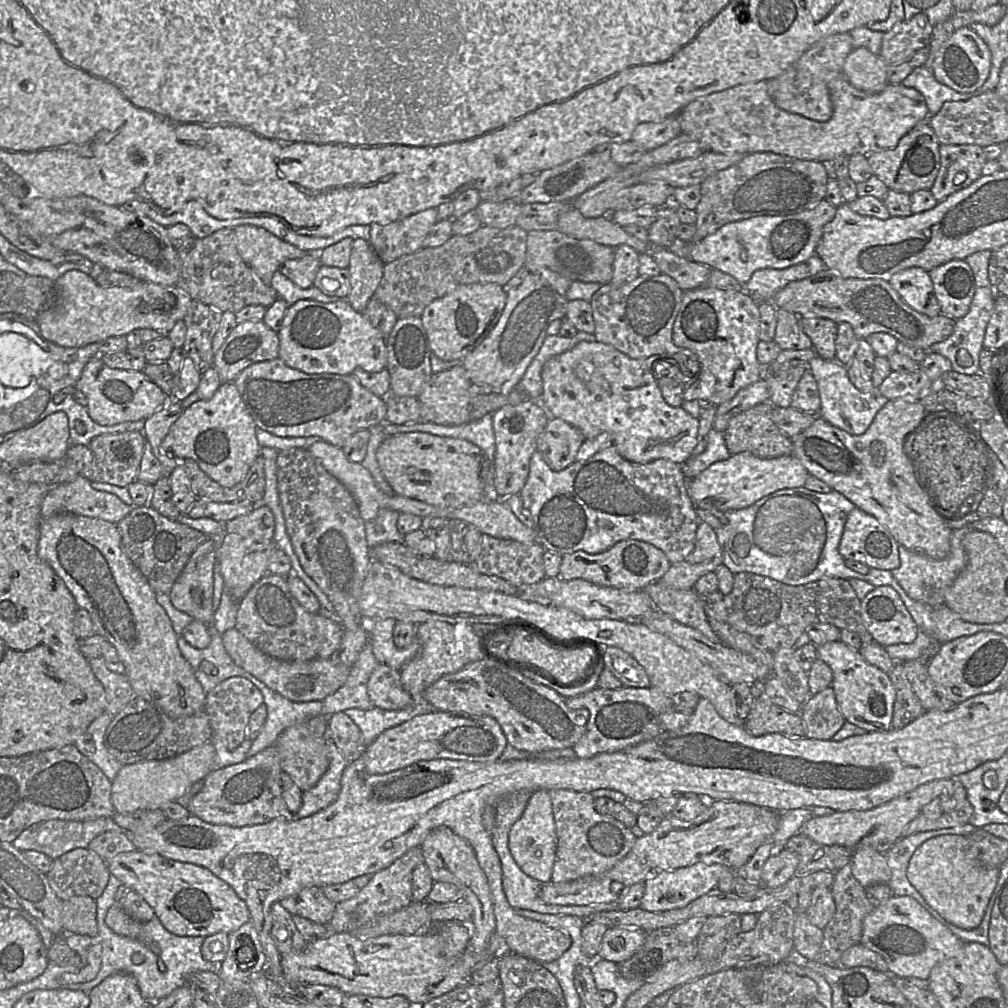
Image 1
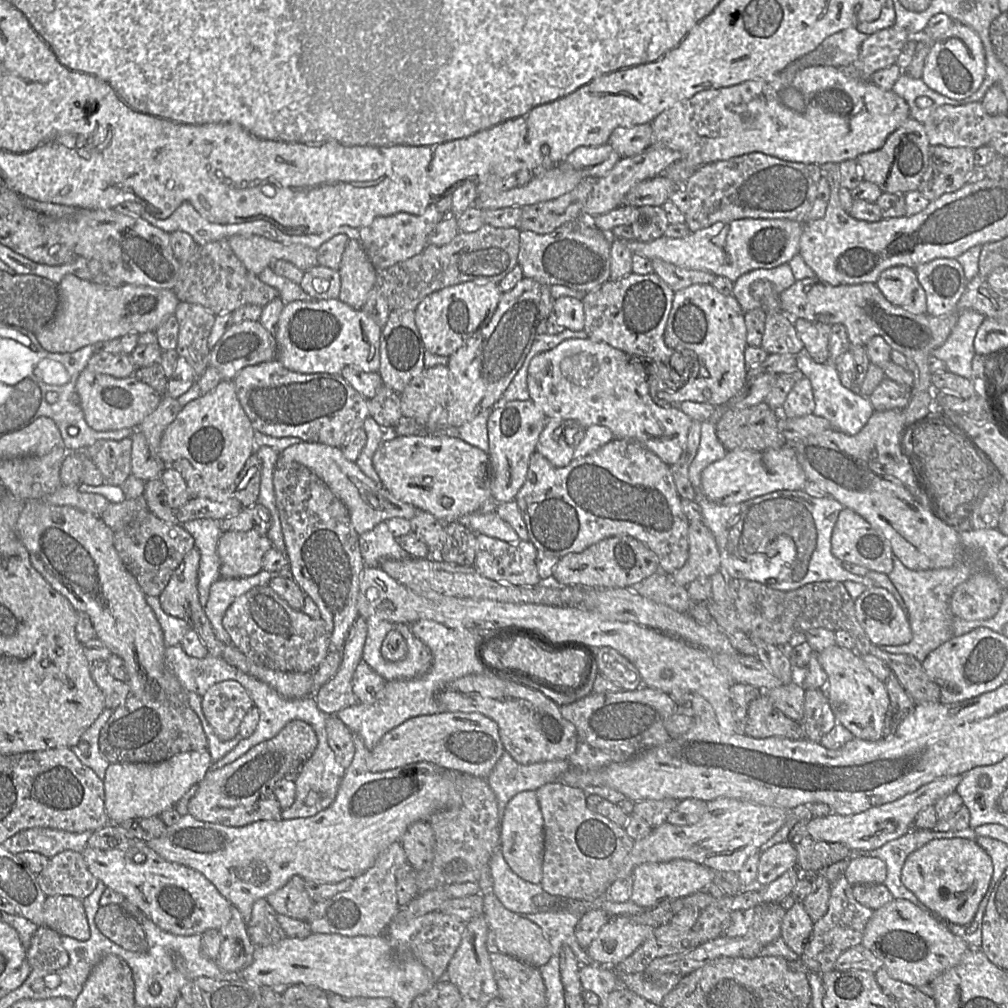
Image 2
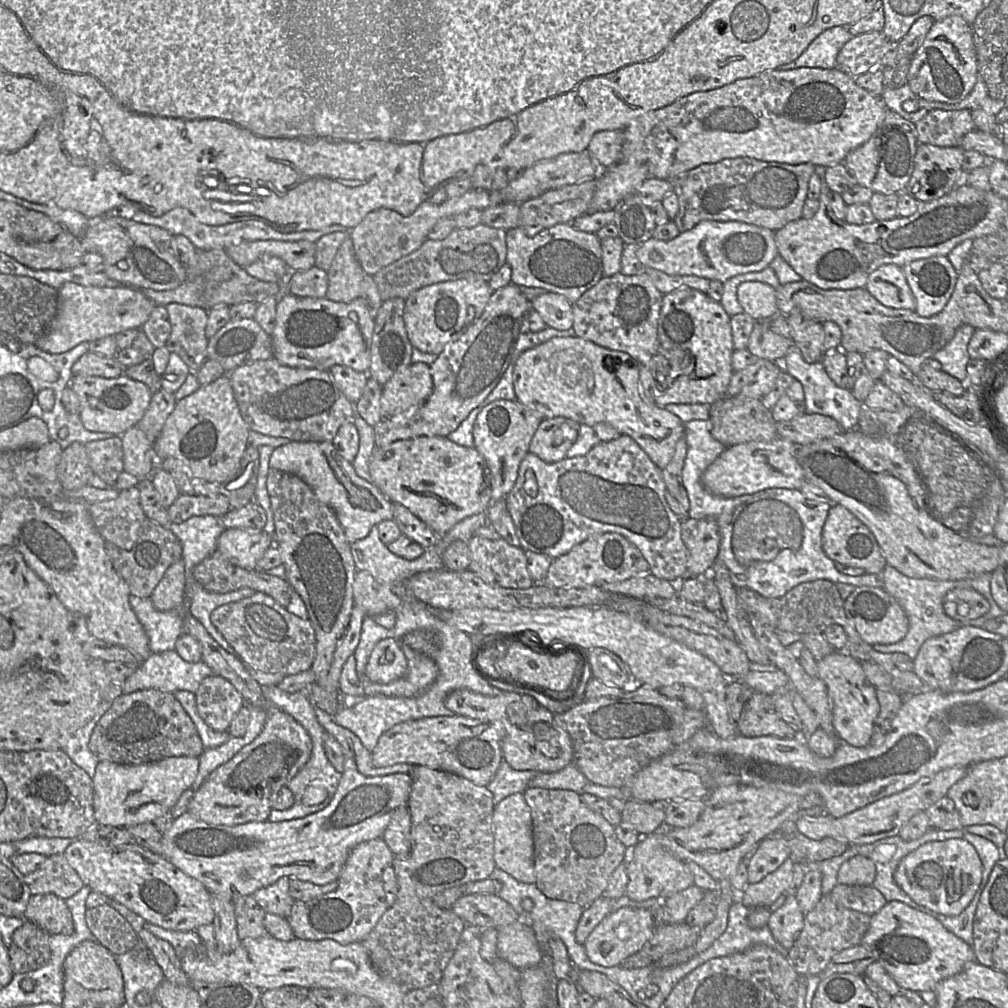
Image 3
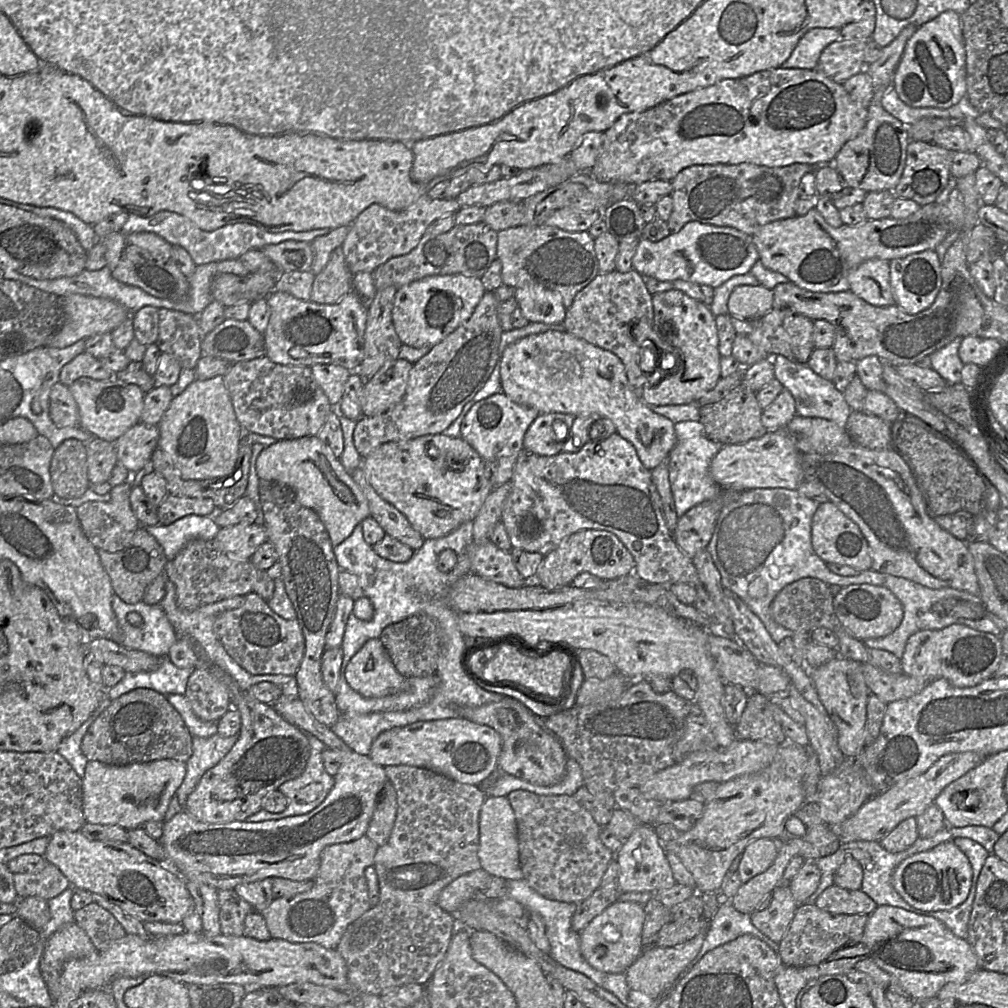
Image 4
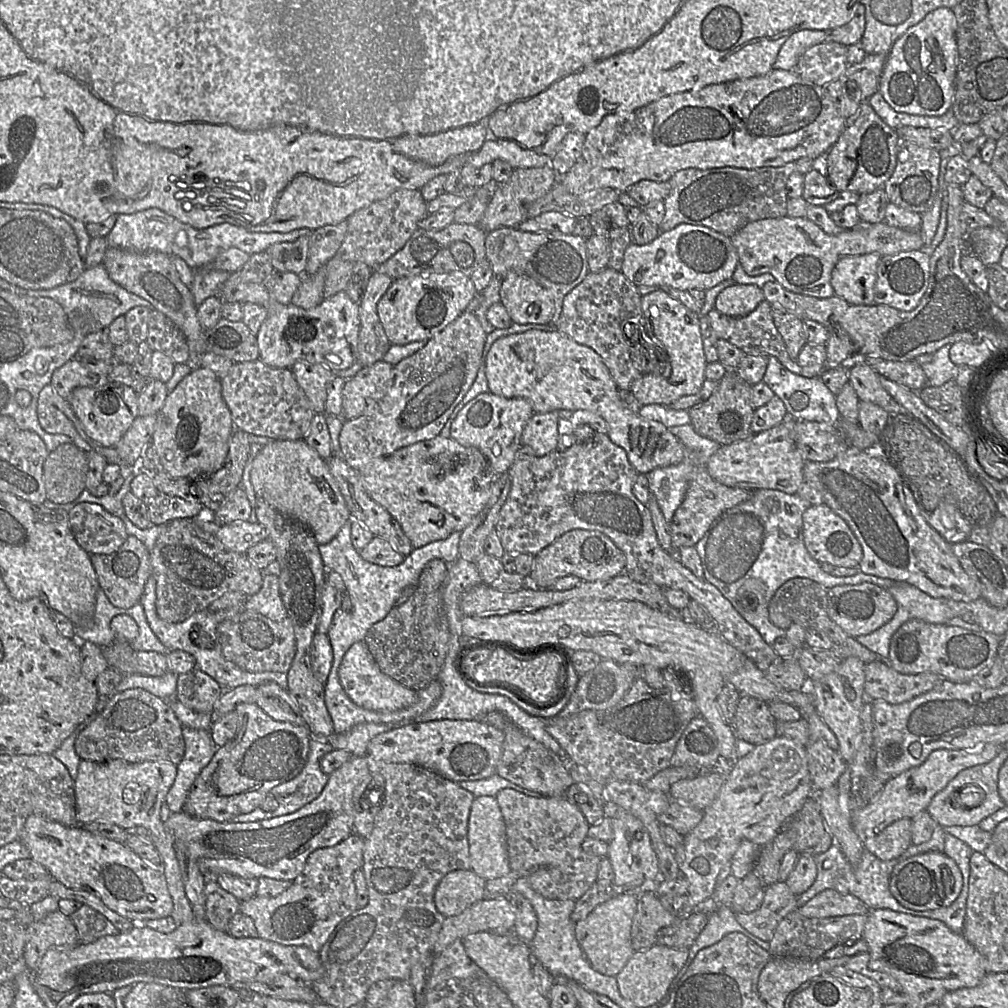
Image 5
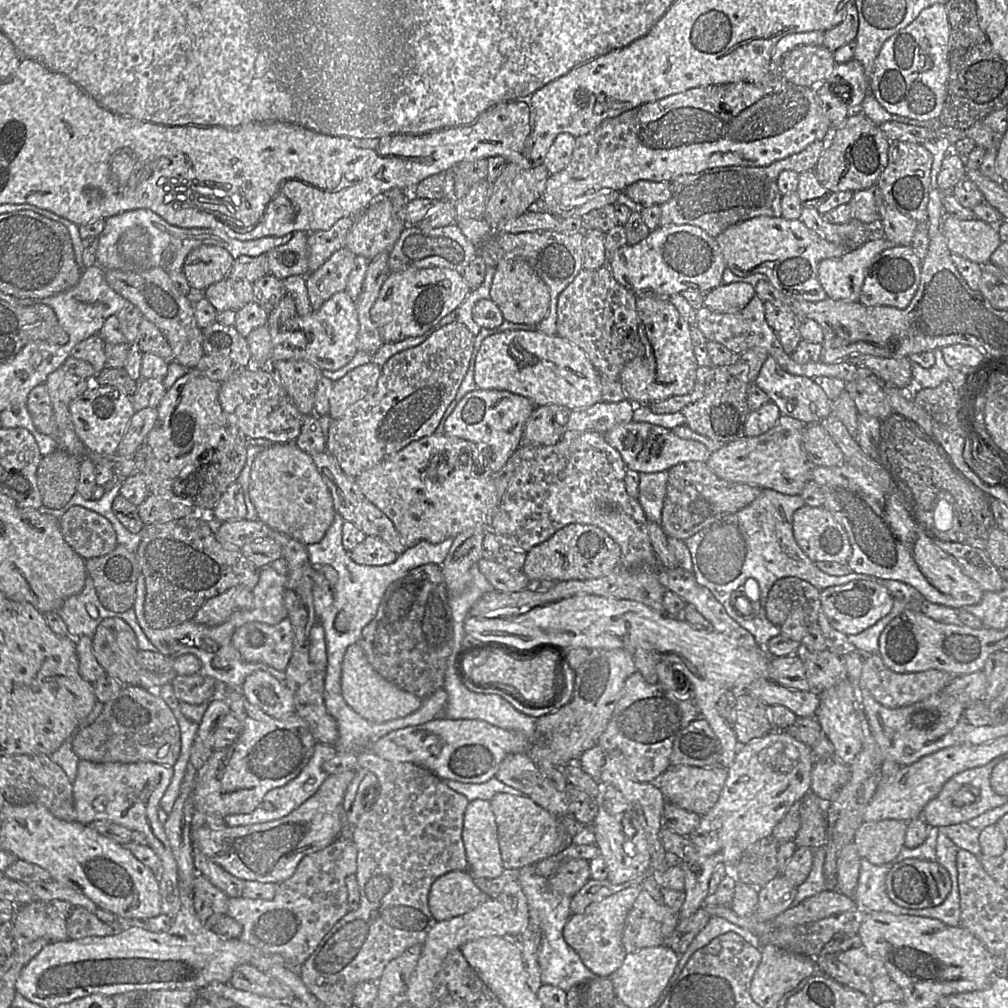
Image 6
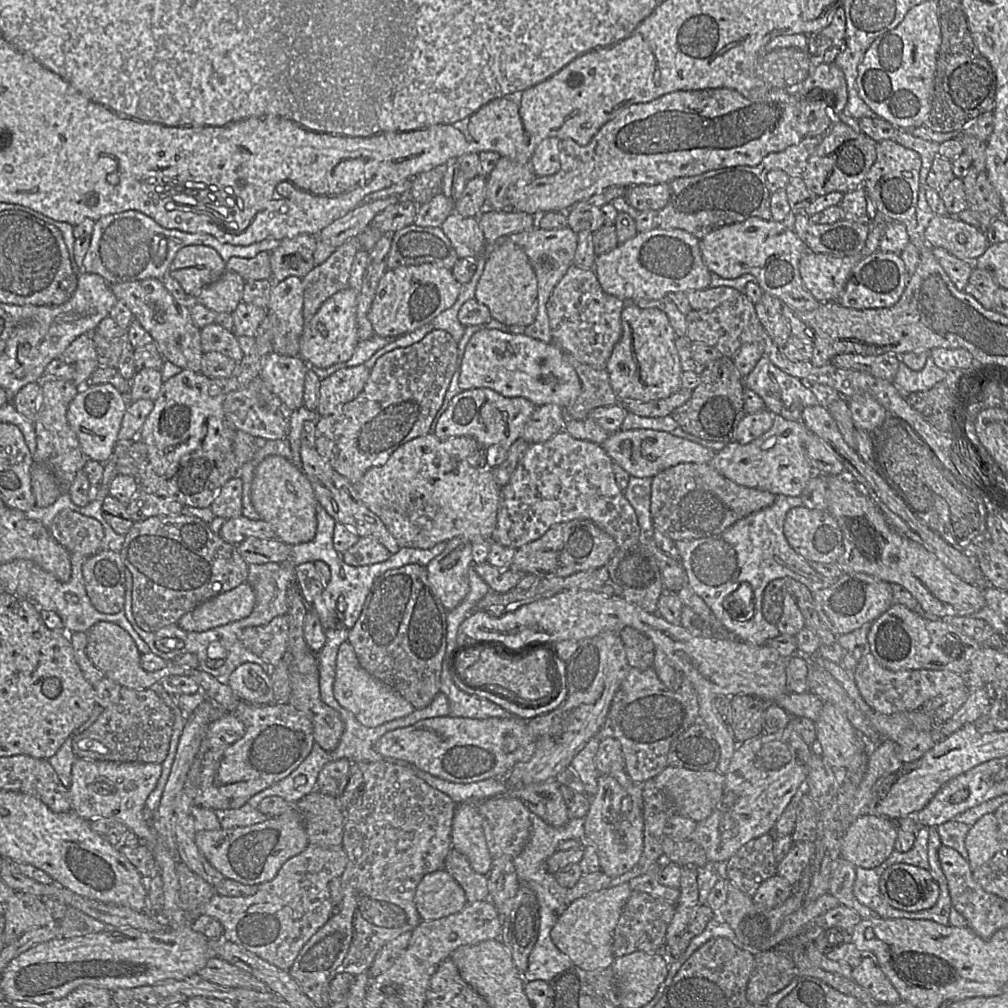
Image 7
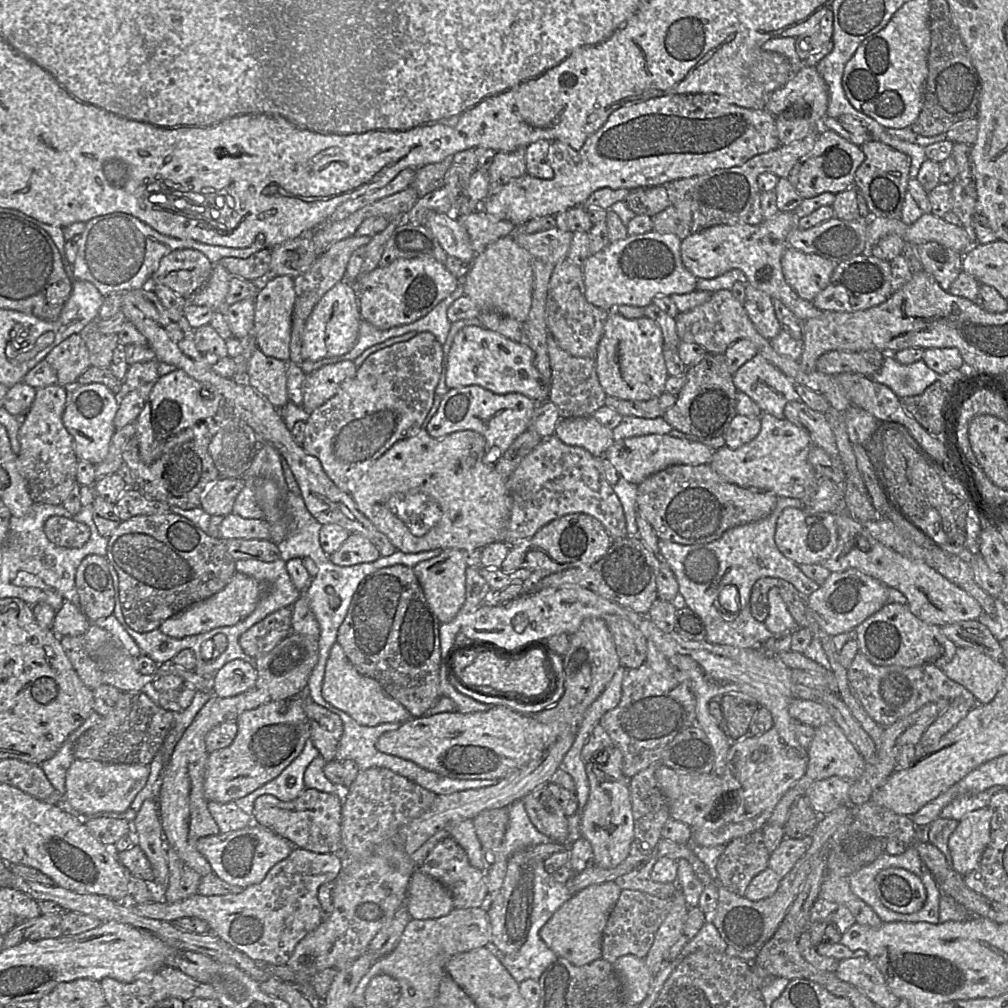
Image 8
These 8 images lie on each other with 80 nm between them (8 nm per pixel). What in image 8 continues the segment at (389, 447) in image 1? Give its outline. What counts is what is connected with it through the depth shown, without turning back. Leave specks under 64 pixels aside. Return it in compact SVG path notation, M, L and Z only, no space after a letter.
M425 430L401 440L390 447L361 476L351 496L358 510L364 514L373 525L387 536L393 546L404 553L418 553L434 549L456 548L463 551L481 550L494 542L503 542L507 534L511 513L511 496L507 487L507 479L499 474L493 465L485 462L486 441L482 435L472 430L462 430L444 437L433 438Z

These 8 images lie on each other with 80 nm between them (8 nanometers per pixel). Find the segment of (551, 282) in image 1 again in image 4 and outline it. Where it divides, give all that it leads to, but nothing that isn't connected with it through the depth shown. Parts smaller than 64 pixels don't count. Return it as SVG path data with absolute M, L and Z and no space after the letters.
M487 291L469 319L413 363L405 395L398 404L382 414L362 417L356 422L353 442L363 459L373 450L388 442L402 442L424 435L443 434L457 419L464 406L483 388L493 371L499 366L502 354L500 341L504 329L498 317L500 301L496 298L494 291Z

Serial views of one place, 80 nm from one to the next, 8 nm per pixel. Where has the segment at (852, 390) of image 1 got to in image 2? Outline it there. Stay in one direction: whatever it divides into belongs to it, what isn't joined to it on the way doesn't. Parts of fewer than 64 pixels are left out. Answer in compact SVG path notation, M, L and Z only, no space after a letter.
M805 352L797 354L796 358L796 367L811 381L815 400L813 413L826 418L833 428L847 435L859 433L875 411L868 397L844 387L833 363L817 363Z

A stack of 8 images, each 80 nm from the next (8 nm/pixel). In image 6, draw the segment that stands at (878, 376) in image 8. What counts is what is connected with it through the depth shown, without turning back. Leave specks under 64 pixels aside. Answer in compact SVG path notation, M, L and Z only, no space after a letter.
M941 349L934 351L935 362L930 368L923 368L917 363L911 362L912 380L907 390L909 394L924 388L936 388L947 380L952 368L949 367L942 355Z

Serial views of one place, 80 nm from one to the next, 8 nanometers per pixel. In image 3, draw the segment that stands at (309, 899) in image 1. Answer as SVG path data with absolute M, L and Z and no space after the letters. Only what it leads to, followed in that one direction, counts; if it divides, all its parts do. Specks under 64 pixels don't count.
M287 876L281 877L275 883L256 890L251 894L251 896L267 913L272 913L287 918L291 912L293 904L295 901L297 901L289 893L290 879L295 878L290 878Z

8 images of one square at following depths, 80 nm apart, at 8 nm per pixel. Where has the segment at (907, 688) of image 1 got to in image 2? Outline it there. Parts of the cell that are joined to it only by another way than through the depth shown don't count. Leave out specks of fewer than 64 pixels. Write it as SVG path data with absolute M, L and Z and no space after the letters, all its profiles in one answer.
M890 672L885 685L889 697L889 706L885 714L882 737L893 734L902 720L915 706L914 701L892 672Z

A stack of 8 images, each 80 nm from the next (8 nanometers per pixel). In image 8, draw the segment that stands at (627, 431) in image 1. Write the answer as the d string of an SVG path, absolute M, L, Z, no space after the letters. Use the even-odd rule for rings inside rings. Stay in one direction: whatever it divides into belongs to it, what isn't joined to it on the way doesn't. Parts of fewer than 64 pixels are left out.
M467 325L455 335L445 359L444 380L448 389L478 385L496 394L520 393L536 403L548 400L549 395L549 386L534 366L534 352L529 346L475 325ZM652 433L614 441L605 451L605 456L616 468L620 477L638 485L648 476L672 464L707 464L715 450L708 445L670 434Z

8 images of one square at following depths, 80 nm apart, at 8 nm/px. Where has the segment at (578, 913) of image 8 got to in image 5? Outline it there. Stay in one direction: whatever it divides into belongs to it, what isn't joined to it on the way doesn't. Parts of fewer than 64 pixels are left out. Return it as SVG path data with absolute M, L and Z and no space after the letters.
M622 893L596 906L589 915L575 923L575 937L591 967L606 976L616 976L626 965L634 950L631 925L640 895Z

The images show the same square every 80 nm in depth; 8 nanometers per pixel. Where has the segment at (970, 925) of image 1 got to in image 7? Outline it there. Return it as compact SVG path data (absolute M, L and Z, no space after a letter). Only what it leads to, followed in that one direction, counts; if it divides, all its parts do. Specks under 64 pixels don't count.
M906 863L887 868L879 887L889 905L910 912L933 907L940 895L939 884L929 870Z

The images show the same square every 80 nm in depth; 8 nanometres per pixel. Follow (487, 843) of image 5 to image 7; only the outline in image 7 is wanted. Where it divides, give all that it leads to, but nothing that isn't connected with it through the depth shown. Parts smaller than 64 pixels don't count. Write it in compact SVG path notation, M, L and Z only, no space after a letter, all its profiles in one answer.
M458 804L452 824L451 841L453 848L467 858L475 872L487 876L493 857L486 843L483 816L478 804Z

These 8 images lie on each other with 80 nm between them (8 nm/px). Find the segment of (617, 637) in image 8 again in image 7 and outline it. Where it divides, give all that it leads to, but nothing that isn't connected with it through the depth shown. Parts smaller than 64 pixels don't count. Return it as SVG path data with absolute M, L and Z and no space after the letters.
M632 627L622 628L618 635L631 668L646 670L653 667L656 647L649 638Z

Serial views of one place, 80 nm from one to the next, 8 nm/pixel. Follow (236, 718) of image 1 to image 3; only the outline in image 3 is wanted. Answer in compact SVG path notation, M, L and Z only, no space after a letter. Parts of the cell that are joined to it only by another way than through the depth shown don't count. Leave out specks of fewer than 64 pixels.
M212 675L202 680L195 692L199 716L213 730L225 732L239 710L246 705L231 682Z

